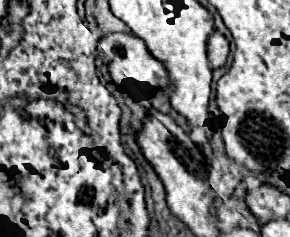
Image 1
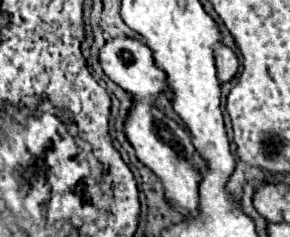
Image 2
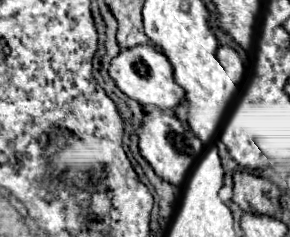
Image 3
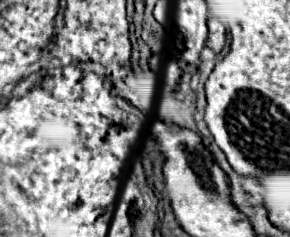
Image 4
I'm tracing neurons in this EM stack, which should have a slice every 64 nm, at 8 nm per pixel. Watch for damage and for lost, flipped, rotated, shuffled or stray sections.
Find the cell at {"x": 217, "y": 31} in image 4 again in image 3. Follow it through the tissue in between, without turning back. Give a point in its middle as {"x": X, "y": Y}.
{"x": 233, "y": 66}

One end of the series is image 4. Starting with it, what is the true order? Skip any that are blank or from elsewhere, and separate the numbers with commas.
4, 1, 2, 3

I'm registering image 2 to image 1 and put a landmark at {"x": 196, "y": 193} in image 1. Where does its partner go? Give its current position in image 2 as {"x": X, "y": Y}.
{"x": 193, "y": 186}

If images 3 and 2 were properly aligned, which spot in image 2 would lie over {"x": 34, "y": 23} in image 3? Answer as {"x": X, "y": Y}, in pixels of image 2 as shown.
{"x": 19, "y": 11}

